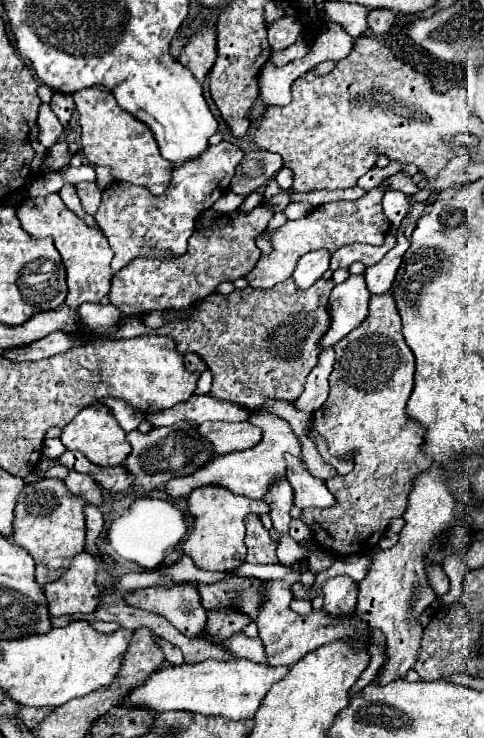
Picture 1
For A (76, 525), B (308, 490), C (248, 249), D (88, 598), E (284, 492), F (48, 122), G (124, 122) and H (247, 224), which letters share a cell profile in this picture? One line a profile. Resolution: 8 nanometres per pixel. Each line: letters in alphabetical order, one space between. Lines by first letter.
A
B
C H
D
E
F
G

